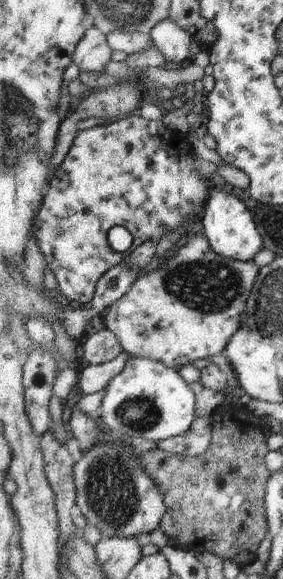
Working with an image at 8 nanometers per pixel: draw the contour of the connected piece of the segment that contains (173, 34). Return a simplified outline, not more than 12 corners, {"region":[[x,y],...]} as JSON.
{"region":[[169,18],[151,35],[173,66],[191,62],[196,39]]}

